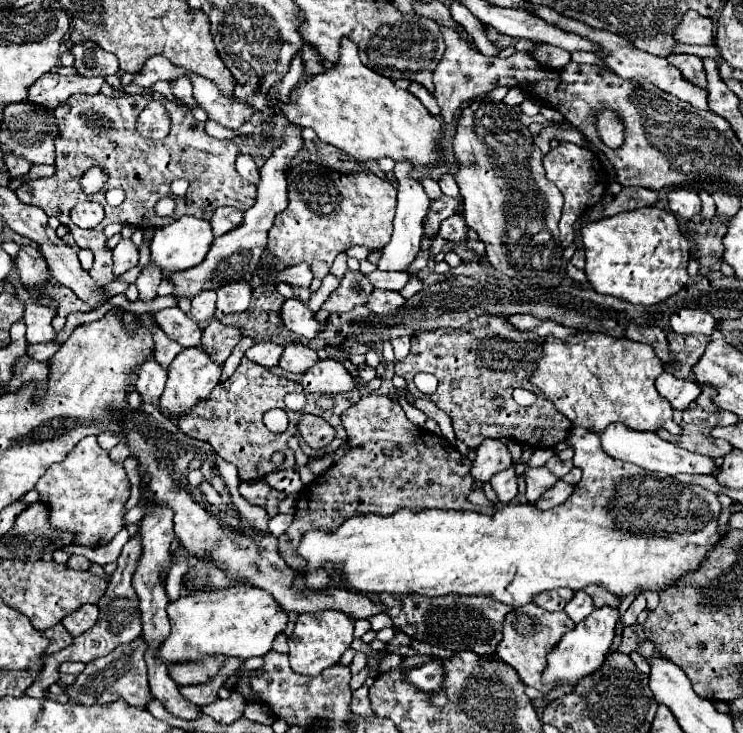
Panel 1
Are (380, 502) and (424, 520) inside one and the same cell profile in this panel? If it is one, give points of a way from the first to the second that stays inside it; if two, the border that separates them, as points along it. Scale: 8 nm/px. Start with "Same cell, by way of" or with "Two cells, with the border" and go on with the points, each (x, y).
Two cells, with the border (335, 532), (351, 517), (368, 514), (388, 517), (401, 509), (414, 512), (425, 509), (475, 510), (478, 512)

